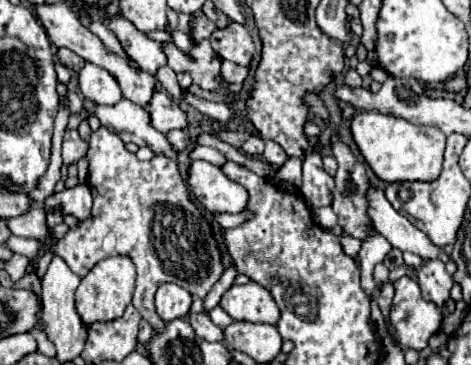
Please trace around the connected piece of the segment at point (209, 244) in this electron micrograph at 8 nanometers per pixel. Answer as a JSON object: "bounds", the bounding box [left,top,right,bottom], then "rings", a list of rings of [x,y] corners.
{"bounds":[56,126,224,330],"rings":[[[100,126],[91,135],[88,186],[94,196],[92,216],[80,222],[76,230],[70,230],[56,244],[56,254],[60,254],[70,270],[80,278],[106,256],[130,256],[138,270],[132,304],[142,318],[154,326],[154,330],[162,330],[164,322],[154,310],[154,294],[158,286],[166,282],[190,284],[190,290],[196,290],[196,296],[204,298],[224,272],[222,254],[212,224],[190,200],[176,162],[164,156],[140,162],[136,154],[126,150],[120,138],[110,135],[113,134],[106,134],[105,126]]]}

